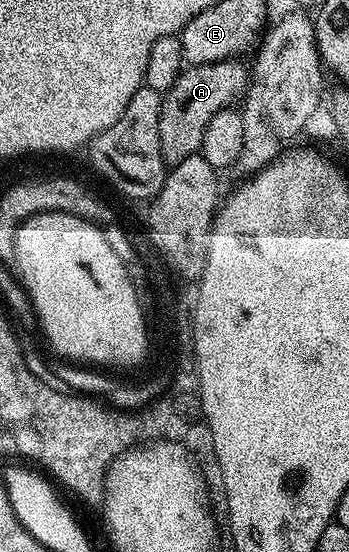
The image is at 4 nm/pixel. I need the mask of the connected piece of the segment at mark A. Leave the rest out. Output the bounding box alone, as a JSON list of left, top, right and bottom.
[159,59,250,164]

